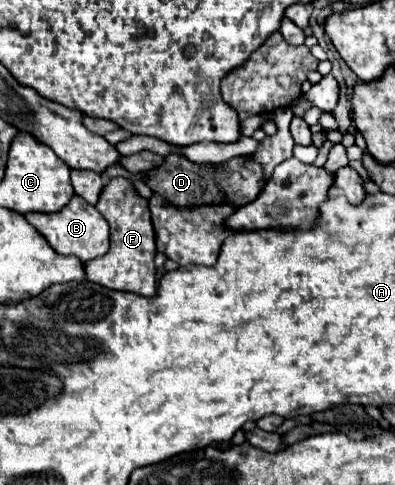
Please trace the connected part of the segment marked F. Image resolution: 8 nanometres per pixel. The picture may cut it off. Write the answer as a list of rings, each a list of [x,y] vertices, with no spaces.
[[[114,177],[100,193],[96,209],[110,225],[110,251],[100,259],[92,259],[92,263],[86,263],[86,279],[108,289],[150,297],[152,293],[156,293],[156,241],[148,201],[144,201],[144,197],[136,193],[134,185],[128,179]]]

